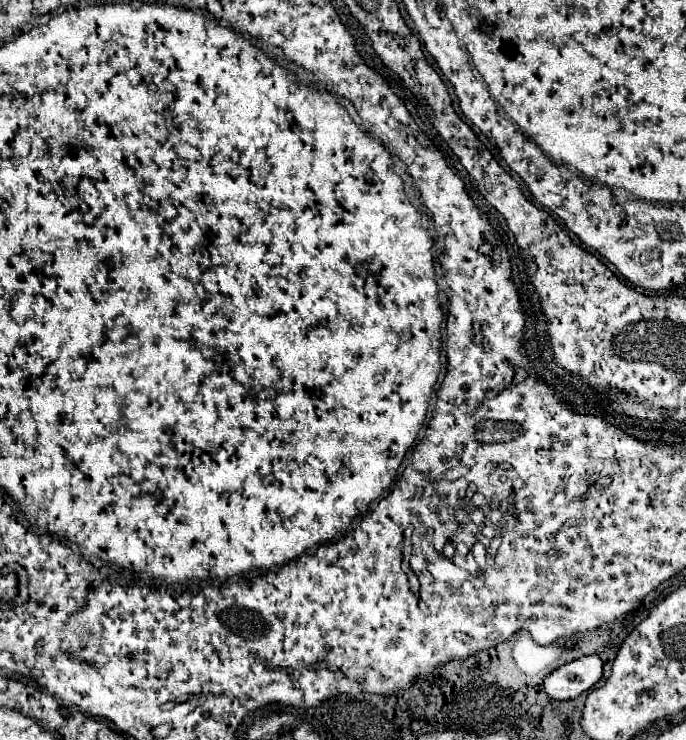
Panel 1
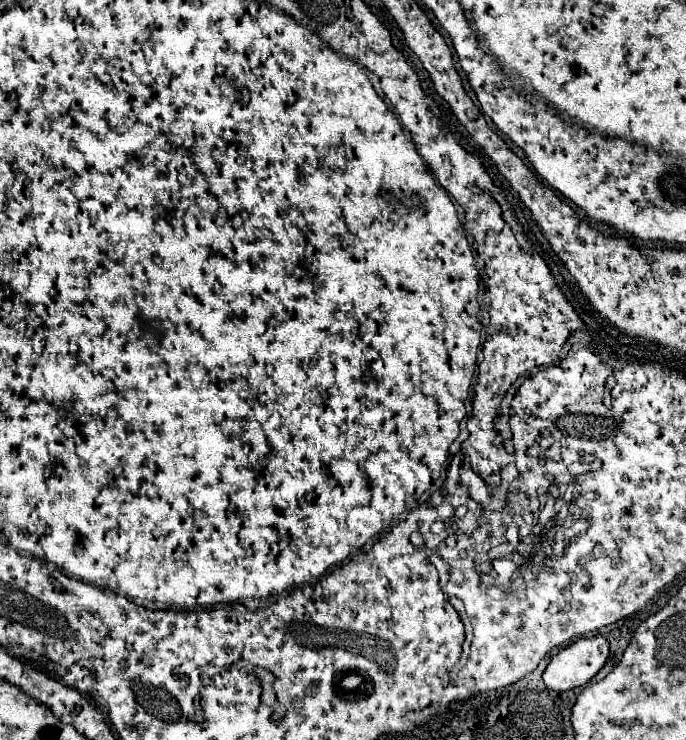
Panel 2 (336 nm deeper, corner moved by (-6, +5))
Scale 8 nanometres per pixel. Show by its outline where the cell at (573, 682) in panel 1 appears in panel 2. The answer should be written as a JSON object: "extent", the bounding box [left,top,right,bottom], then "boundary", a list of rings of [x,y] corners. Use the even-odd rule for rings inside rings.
{"extent":[543,637,609,691],"boundary":[[[585,637],[551,657],[543,681],[553,691],[567,691],[585,685],[605,665],[609,643],[605,637]]]}

